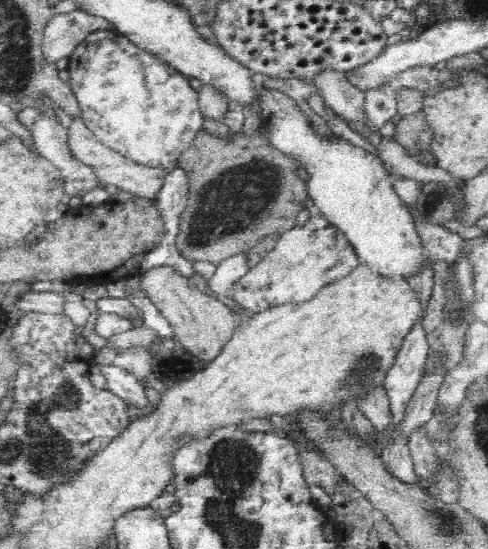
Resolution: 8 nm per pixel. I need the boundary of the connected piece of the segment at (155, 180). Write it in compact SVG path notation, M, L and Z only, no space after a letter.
M76 116L71 120L69 130L69 146L72 153L86 165L90 164L98 173L99 180L106 184L115 185L122 191L132 192L134 197L143 197L146 199L156 199L164 184L166 183L166 176L168 172L164 168L152 168L137 161L131 160L117 152L114 148L103 144L92 133L92 130L86 125L83 116Z

